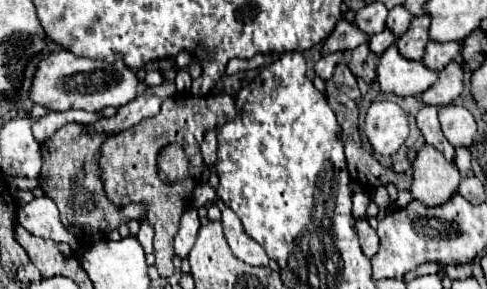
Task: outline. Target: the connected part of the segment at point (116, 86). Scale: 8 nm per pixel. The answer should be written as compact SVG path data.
M55 51L47 59L39 63L37 75L31 87L31 99L35 103L47 105L53 111L69 111L69 109L83 109L83 111L99 111L105 107L123 107L137 95L137 75L129 69L123 61L101 61L89 57L77 57L71 51Z

